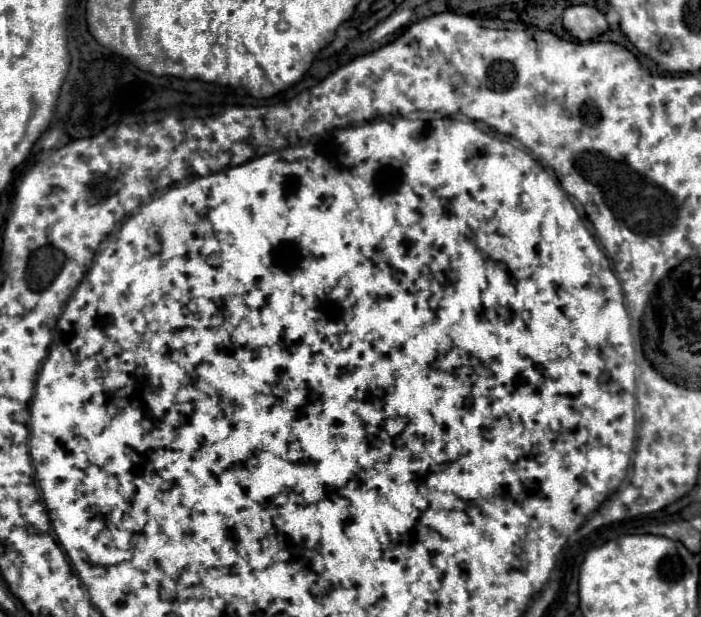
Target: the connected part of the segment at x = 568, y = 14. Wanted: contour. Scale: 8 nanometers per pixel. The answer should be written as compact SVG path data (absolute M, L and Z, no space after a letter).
M587 4L569 6L563 12L563 26L571 36L579 38L581 42L595 40L609 28L605 16L597 8L587 6Z

